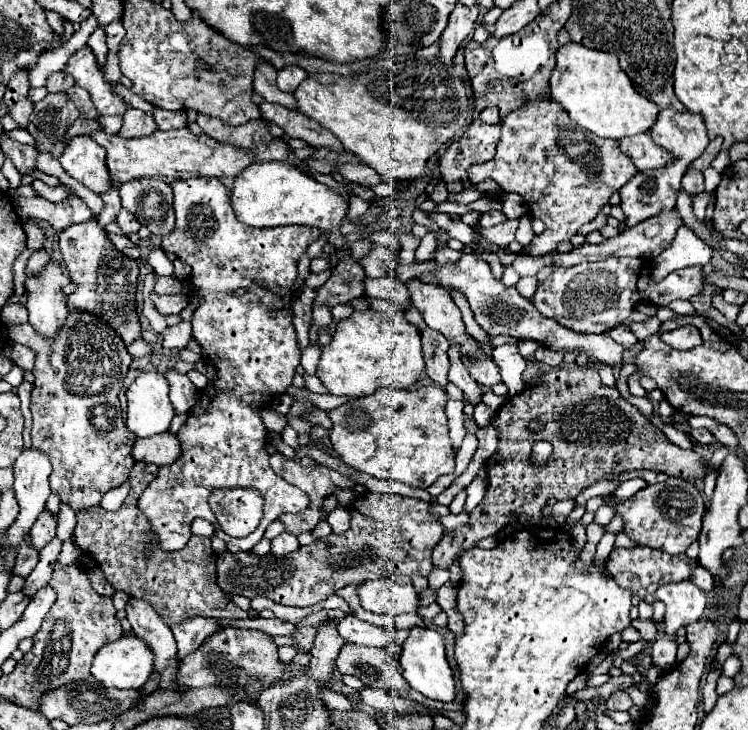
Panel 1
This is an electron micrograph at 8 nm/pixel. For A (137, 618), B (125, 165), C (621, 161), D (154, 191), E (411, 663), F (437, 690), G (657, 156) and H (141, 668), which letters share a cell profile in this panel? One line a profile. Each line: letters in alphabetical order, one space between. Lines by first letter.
A
B
C
D
E F
G
H

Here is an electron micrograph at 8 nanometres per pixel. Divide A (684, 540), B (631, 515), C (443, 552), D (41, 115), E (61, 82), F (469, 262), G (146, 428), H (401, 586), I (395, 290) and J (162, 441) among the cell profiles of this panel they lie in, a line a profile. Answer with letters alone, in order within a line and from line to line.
A B
C
D
E
F
G
H
I
J

